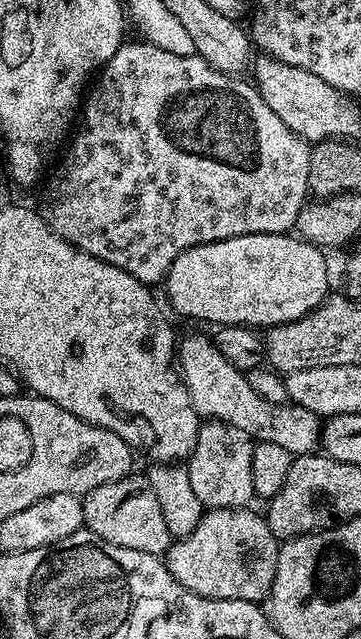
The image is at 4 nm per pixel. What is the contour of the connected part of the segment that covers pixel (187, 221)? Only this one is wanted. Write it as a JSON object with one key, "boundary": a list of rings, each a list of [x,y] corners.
{"boundary":[[[123,41],[122,47],[97,75],[98,83],[96,78],[89,87],[80,110],[82,131],[75,136],[70,151],[63,156],[58,171],[51,176],[50,183],[42,194],[40,213],[47,224],[61,238],[71,242],[77,250],[96,256],[136,276],[136,280],[140,280],[145,286],[153,287],[154,282],[161,283],[165,279],[176,256],[180,256],[188,248],[245,234],[285,234],[293,231],[298,213],[308,201],[308,160],[311,147],[306,139],[299,134],[293,134],[288,124],[284,124],[284,120],[280,120],[280,116],[276,116],[276,112],[272,112],[268,104],[264,104],[262,95],[249,81],[241,82],[241,77],[220,72],[194,54],[176,56],[176,52],[164,52],[164,48],[156,48],[151,42],[137,41]]]}

